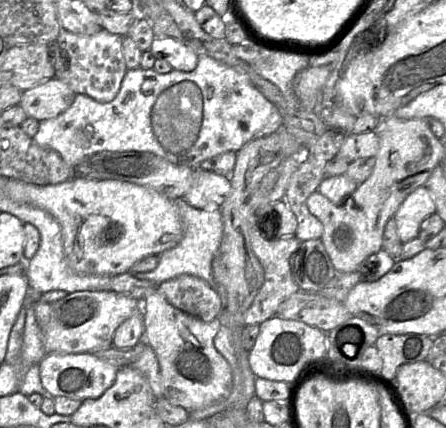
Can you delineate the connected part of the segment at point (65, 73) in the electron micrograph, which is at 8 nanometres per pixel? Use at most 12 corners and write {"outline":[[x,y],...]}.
{"outline":[[62,29],[55,78],[110,102],[128,71],[123,37]]}

